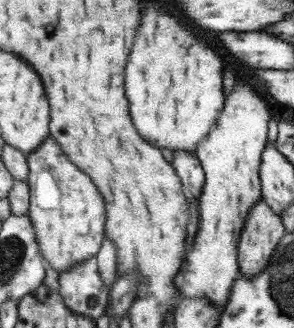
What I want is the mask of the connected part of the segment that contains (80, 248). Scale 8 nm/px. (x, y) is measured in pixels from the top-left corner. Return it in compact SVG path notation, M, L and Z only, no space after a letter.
M49 136L39 151L27 155L30 168L29 216L39 234L45 262L58 274L96 256L107 234L107 202L92 178L72 163L63 146Z

